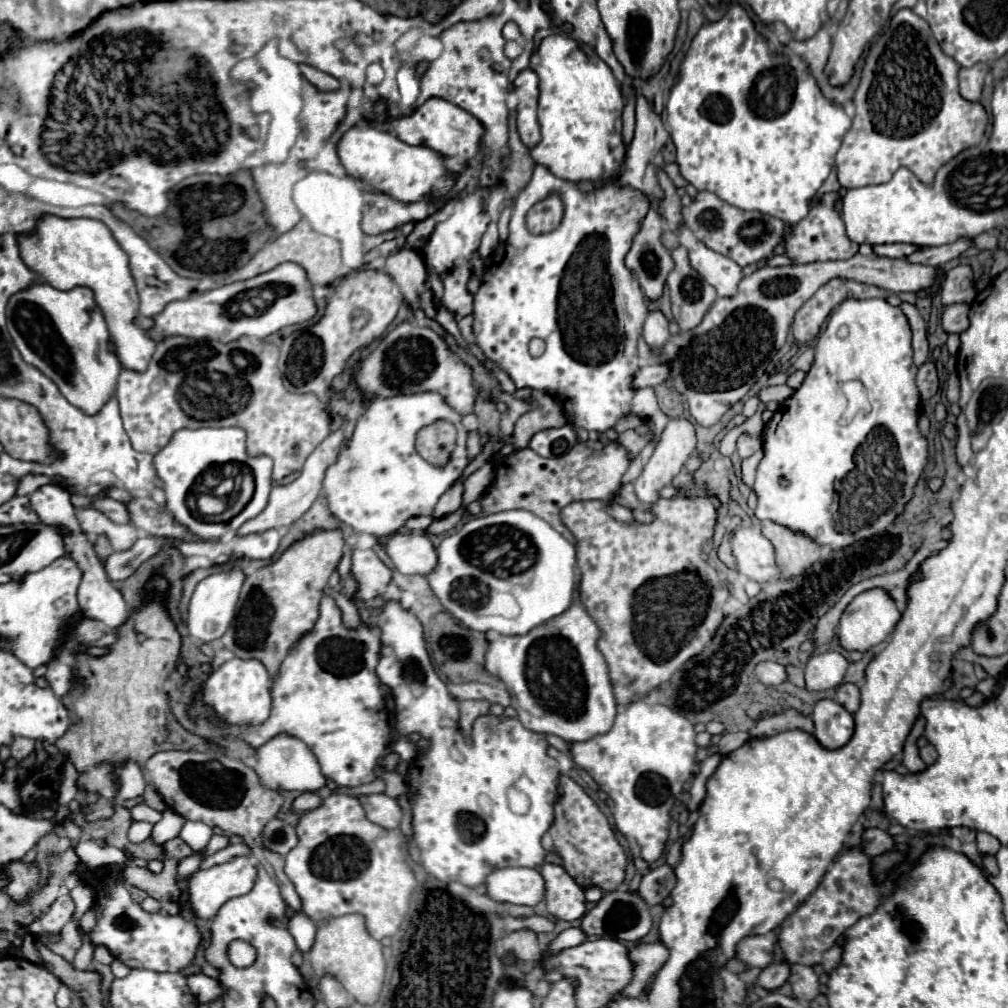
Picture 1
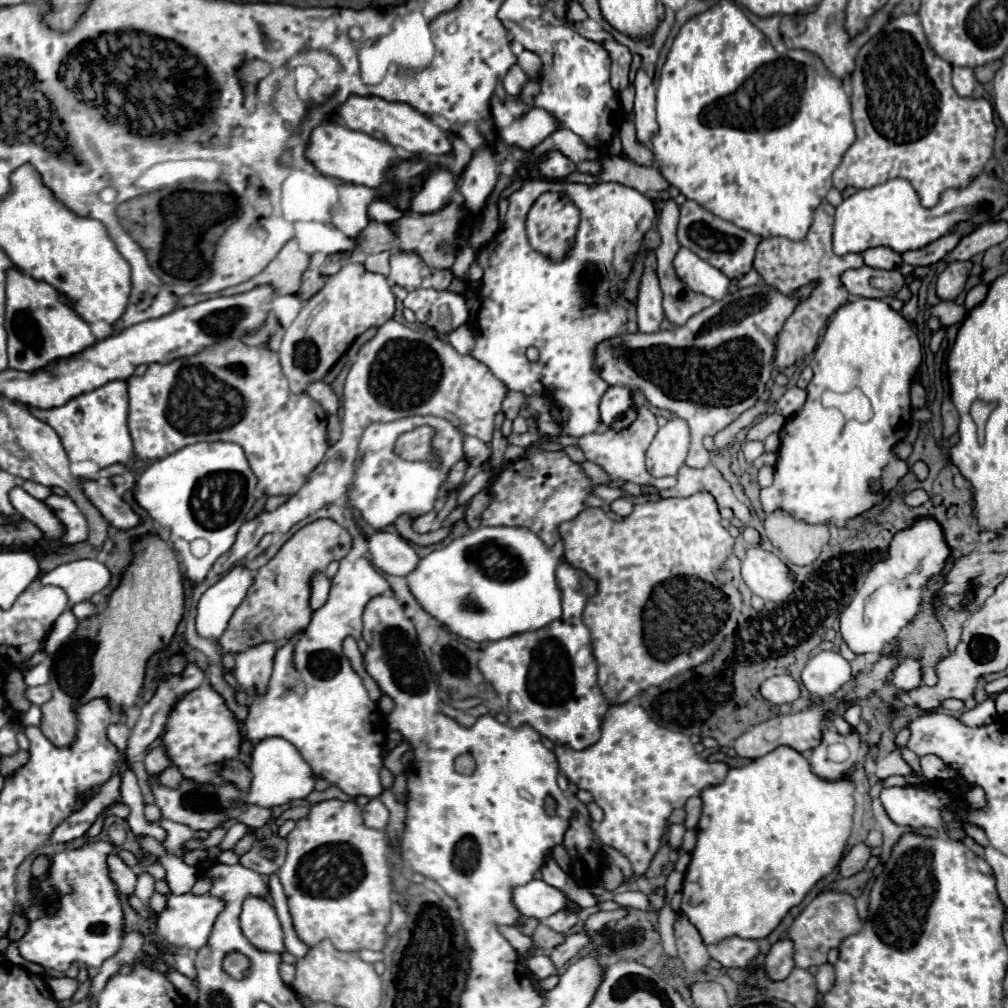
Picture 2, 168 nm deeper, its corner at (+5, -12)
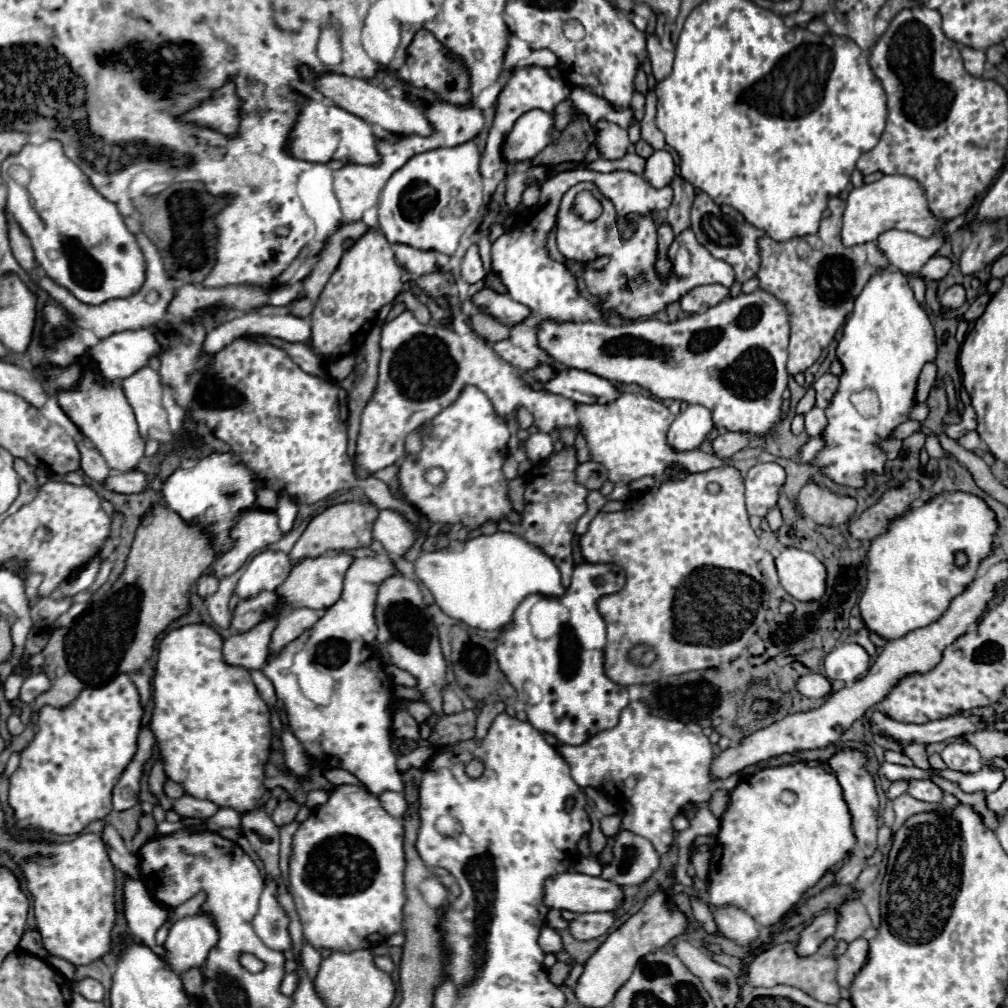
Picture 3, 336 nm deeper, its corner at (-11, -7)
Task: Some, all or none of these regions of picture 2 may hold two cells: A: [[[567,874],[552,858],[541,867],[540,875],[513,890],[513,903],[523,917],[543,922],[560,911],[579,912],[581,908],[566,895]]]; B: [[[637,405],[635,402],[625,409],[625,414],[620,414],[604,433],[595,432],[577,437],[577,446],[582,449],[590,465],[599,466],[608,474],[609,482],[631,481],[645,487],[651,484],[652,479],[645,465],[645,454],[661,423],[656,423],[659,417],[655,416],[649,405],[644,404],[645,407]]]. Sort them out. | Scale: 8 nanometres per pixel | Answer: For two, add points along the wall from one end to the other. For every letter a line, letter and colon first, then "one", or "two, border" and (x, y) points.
A: two, border (538, 876), (550, 884), (563, 888)
B: one

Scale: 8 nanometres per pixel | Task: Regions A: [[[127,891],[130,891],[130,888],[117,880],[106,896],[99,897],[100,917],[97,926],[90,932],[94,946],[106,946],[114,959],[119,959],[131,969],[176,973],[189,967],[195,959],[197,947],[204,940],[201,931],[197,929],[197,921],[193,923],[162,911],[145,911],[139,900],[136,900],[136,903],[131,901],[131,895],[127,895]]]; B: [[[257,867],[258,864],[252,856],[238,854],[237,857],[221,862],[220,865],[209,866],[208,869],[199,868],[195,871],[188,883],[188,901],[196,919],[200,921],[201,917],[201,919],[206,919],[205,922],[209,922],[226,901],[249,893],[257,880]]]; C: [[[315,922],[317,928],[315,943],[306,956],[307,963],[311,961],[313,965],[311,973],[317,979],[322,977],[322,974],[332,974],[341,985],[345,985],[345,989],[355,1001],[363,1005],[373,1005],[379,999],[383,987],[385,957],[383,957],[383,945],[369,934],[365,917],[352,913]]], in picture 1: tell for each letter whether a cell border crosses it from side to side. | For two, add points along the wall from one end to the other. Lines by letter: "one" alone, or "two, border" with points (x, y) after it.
A: one
B: one
C: one

